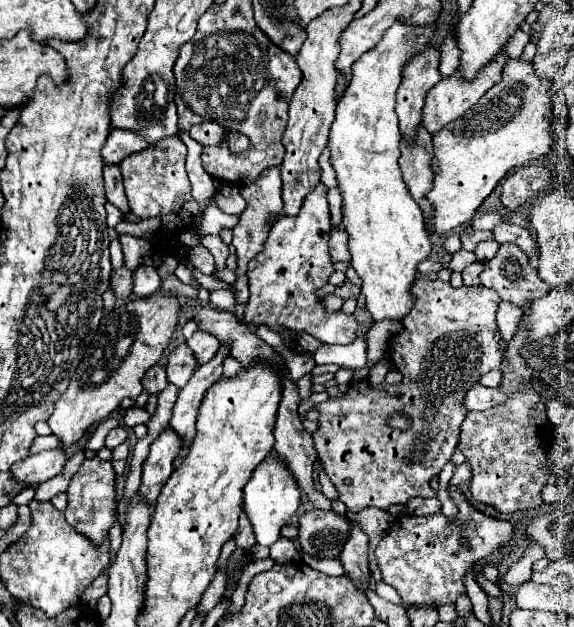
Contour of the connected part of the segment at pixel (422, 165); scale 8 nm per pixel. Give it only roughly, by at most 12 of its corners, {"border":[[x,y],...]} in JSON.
{"border":[[418,127],[414,143],[400,143],[404,183],[426,215],[432,189],[432,137]]}

